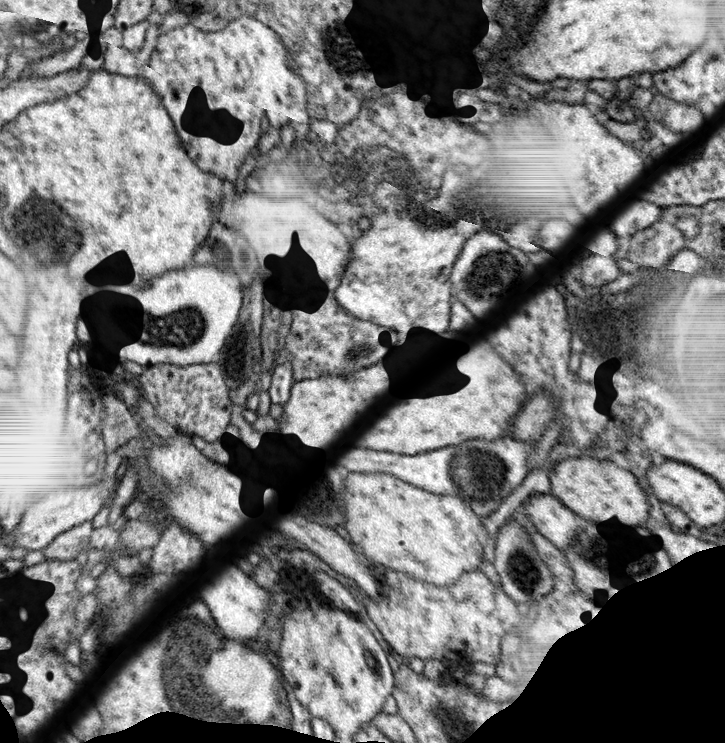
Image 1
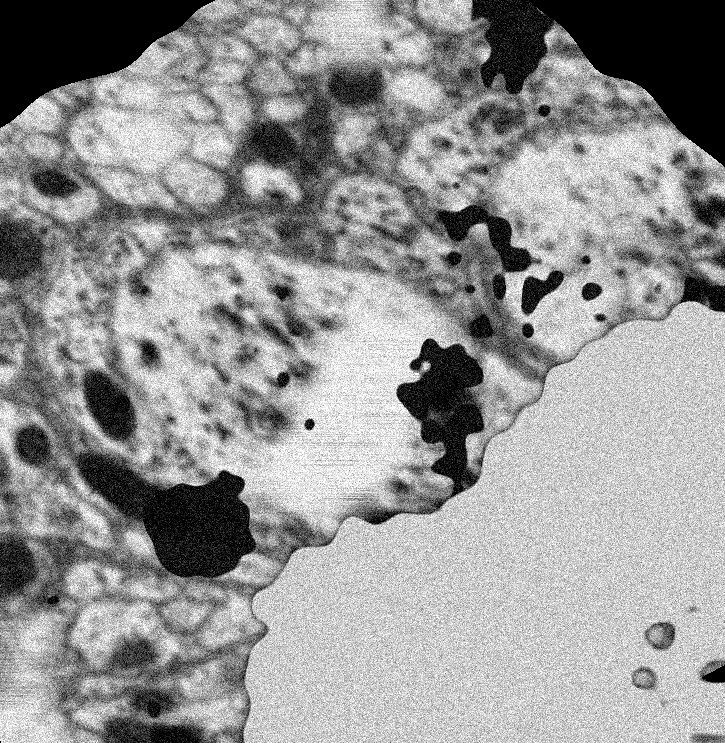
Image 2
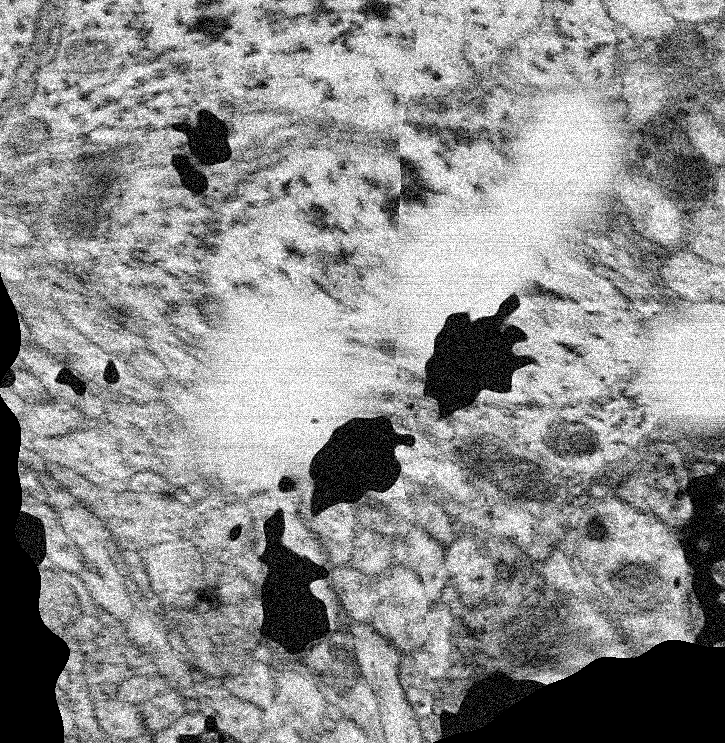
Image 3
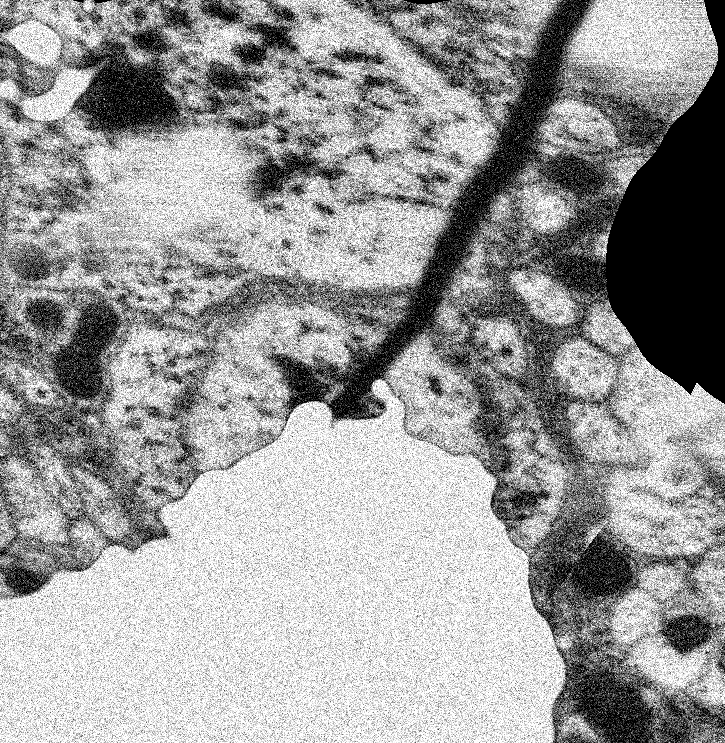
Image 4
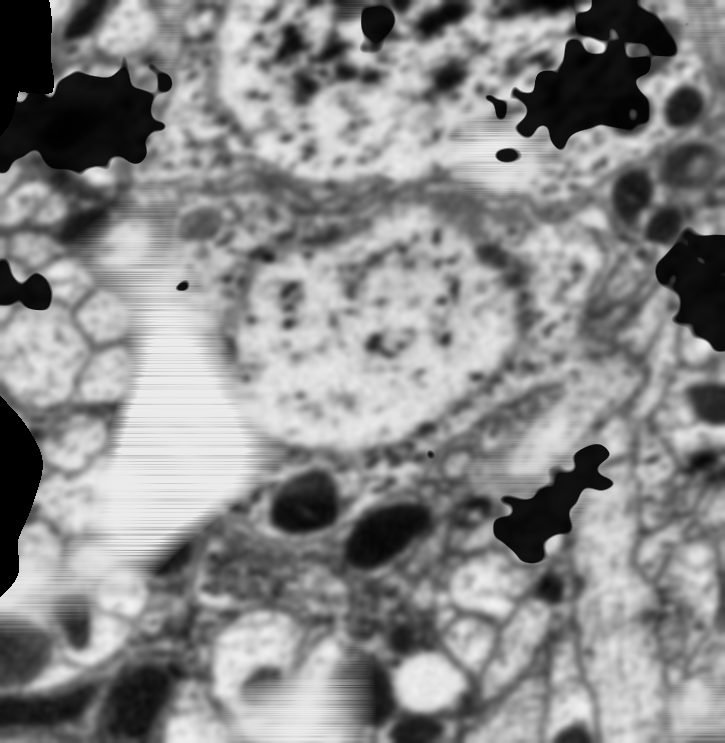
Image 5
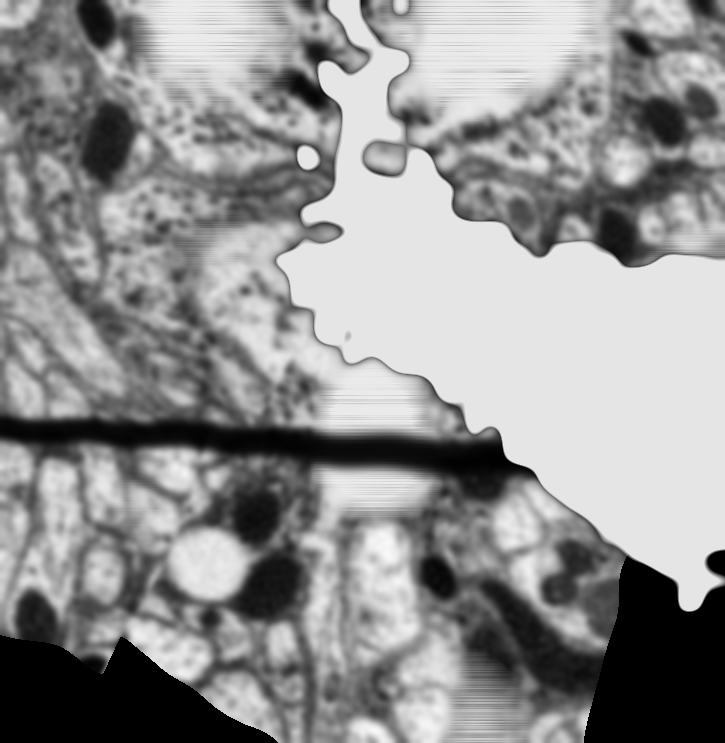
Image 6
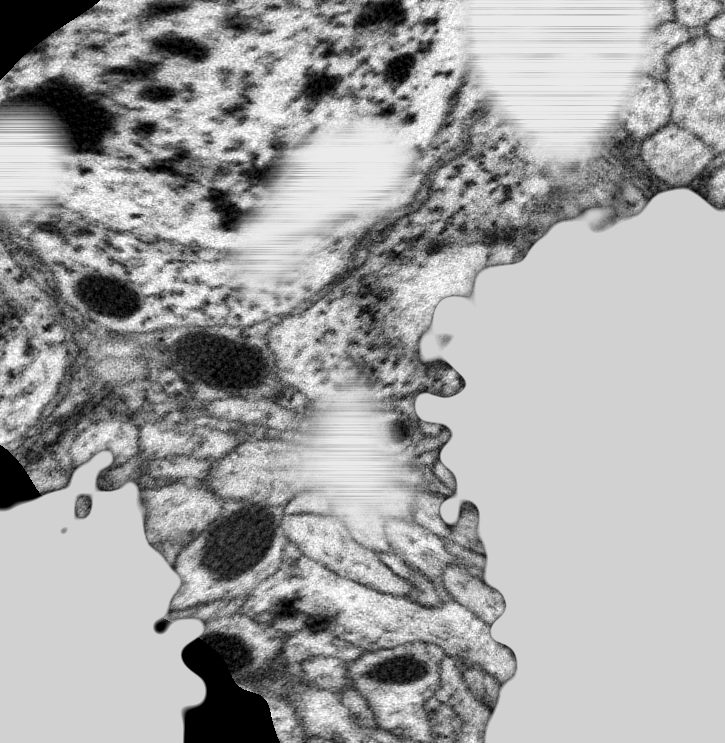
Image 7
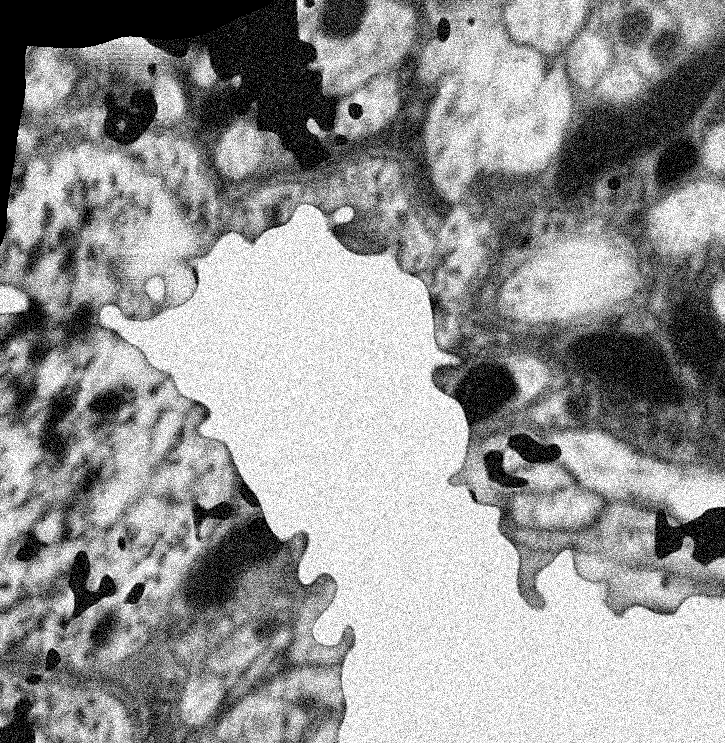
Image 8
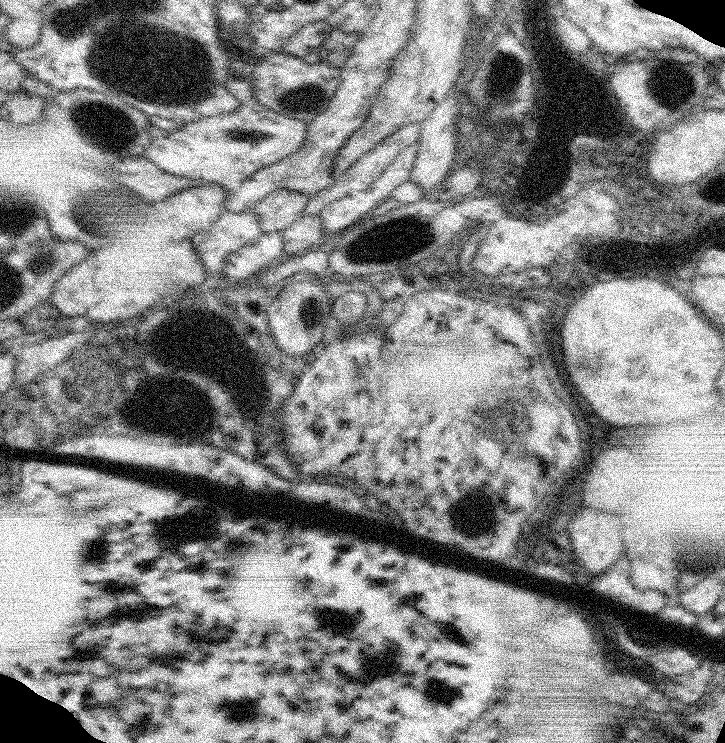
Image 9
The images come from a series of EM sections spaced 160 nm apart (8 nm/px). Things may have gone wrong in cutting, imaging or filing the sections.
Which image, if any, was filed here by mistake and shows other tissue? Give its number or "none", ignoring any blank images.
1

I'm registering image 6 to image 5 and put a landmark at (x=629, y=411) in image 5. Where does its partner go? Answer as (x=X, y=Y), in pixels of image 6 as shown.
(x=16, y=331)

